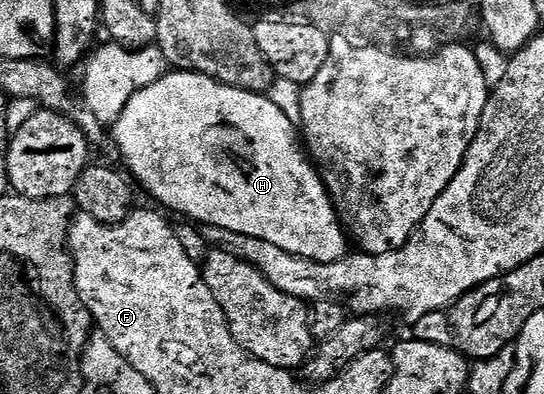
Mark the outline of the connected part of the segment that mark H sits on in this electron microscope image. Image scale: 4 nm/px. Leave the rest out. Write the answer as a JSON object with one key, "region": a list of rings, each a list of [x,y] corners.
{"region":[[[172,69],[161,79],[154,81],[154,85],[146,85],[146,89],[130,97],[126,109],[122,109],[118,121],[114,124],[114,131],[116,131],[116,147],[120,150],[129,173],[161,203],[159,204],[161,208],[169,207],[170,210],[177,211],[178,214],[185,215],[186,218],[193,219],[204,227],[217,227],[230,233],[270,241],[270,245],[278,245],[278,249],[286,253],[303,259],[313,259],[319,263],[333,263],[349,254],[350,243],[346,238],[346,232],[340,218],[336,215],[328,190],[325,189],[324,182],[320,180],[319,171],[316,170],[311,158],[306,157],[297,124],[292,123],[290,117],[286,117],[286,113],[282,113],[282,109],[278,109],[278,105],[274,105],[274,101],[267,94],[244,91],[240,87],[230,87],[227,83],[212,79],[208,75],[200,75],[196,71]]]}

